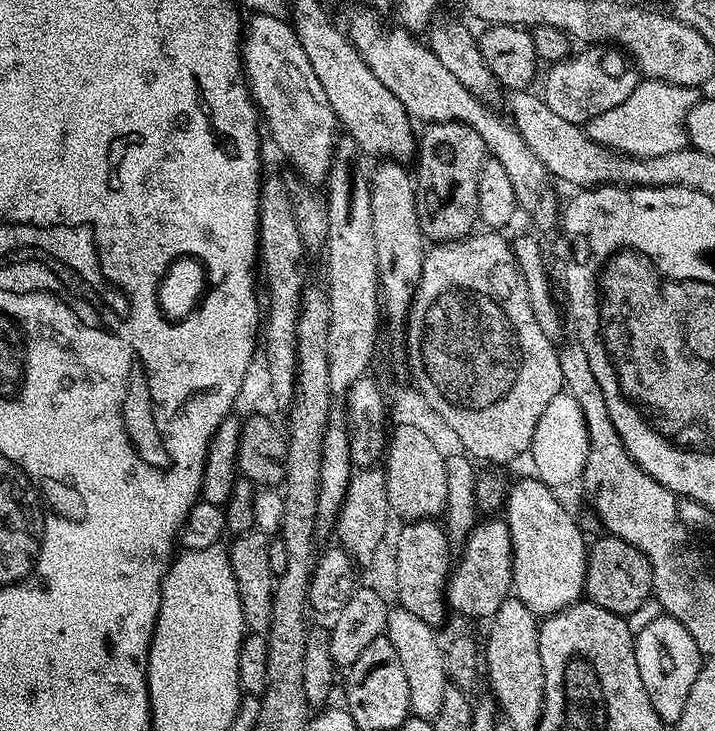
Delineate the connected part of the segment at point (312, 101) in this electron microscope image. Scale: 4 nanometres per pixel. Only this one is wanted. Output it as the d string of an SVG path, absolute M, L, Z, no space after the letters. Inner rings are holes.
M254 14L249 20L247 17L242 36L242 71L252 99L262 113L263 123L265 120L272 131L273 142L280 147L281 154L300 171L299 179L303 183L323 185L327 181L328 171L332 169L332 155L336 153L338 121L326 98L326 90L322 90L322 82L314 78L314 69L310 67L310 58L306 58L306 50L302 50L295 30L285 19Z

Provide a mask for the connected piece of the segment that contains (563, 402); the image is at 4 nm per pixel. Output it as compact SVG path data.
M562 390L553 398L550 398L549 405L542 412L538 423L534 428L534 435L531 439L531 446L528 451L528 458L531 458L534 466L535 477L543 481L545 485L560 490L562 486L568 486L583 477L586 457L589 454L589 434L586 431L585 415L578 404L577 399L570 395L566 390Z

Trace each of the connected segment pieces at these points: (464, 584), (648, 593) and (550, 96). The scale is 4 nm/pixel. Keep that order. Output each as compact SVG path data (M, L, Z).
M484 518L473 528L448 577L446 599L453 613L491 618L512 592L512 539L504 518Z
M604 534L596 545L588 548L588 573L584 586L587 599L591 603L626 618L653 595L652 567L642 550L622 538Z
M584 46L580 53L569 55L559 63L548 68L548 77L544 80L542 95L545 102L554 110L554 114L566 118L566 122L584 126L598 114L606 110L614 110L634 94L642 76L631 59L626 58L620 50L603 52L600 46Z

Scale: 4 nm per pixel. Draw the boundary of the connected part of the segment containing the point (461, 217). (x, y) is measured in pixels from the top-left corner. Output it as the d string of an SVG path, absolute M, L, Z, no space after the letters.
M462 121L425 123L422 129L414 167L420 229L432 242L463 240L478 224L478 174L486 159L482 137Z

